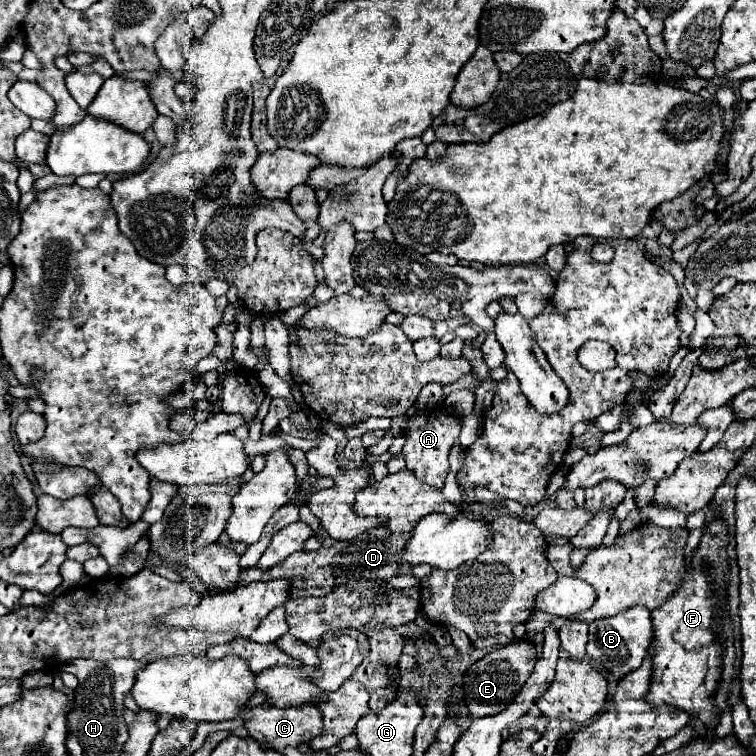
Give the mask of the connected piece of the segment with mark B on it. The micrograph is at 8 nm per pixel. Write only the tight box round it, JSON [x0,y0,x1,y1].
[587,606,653,678]

